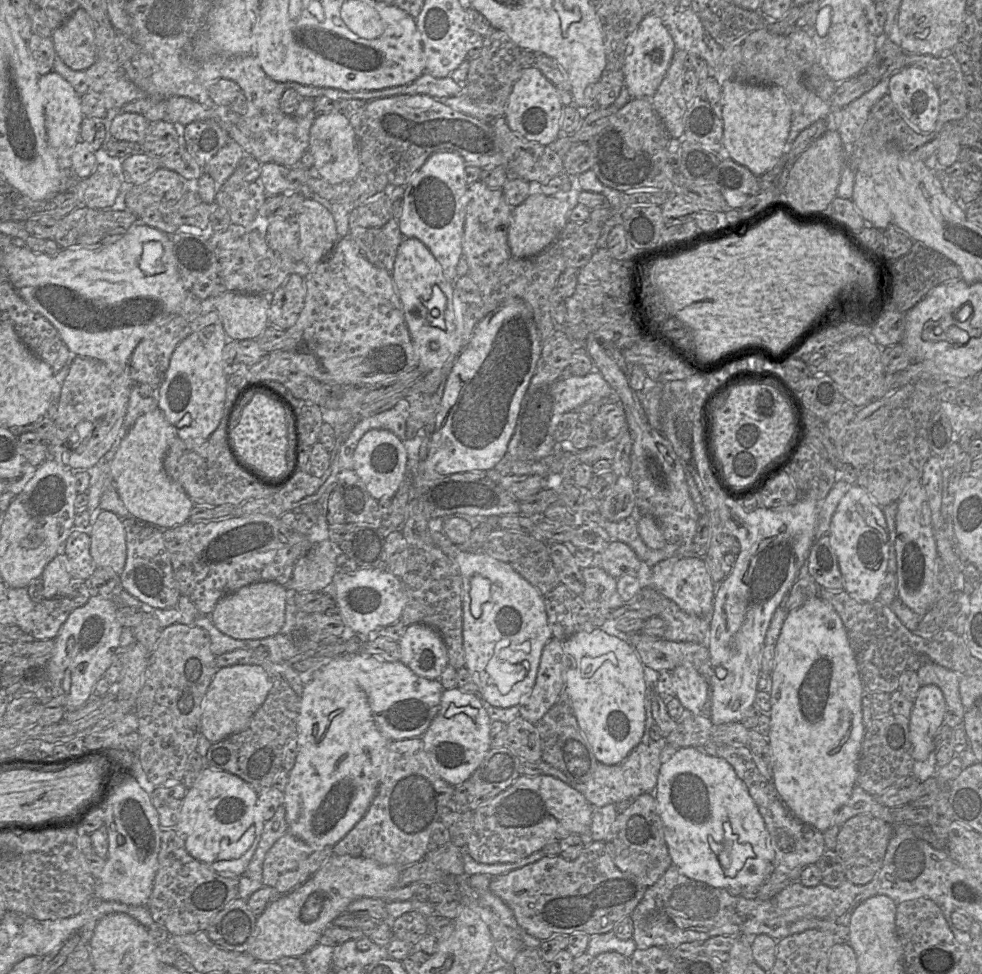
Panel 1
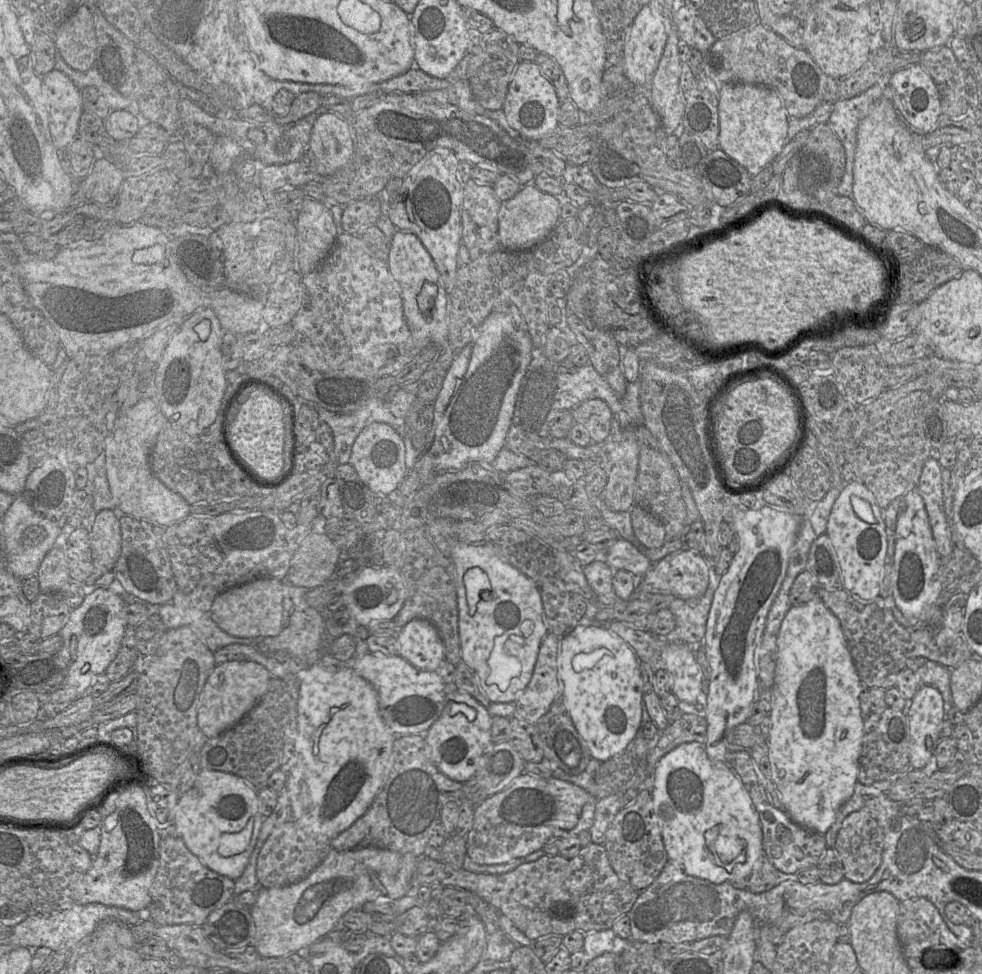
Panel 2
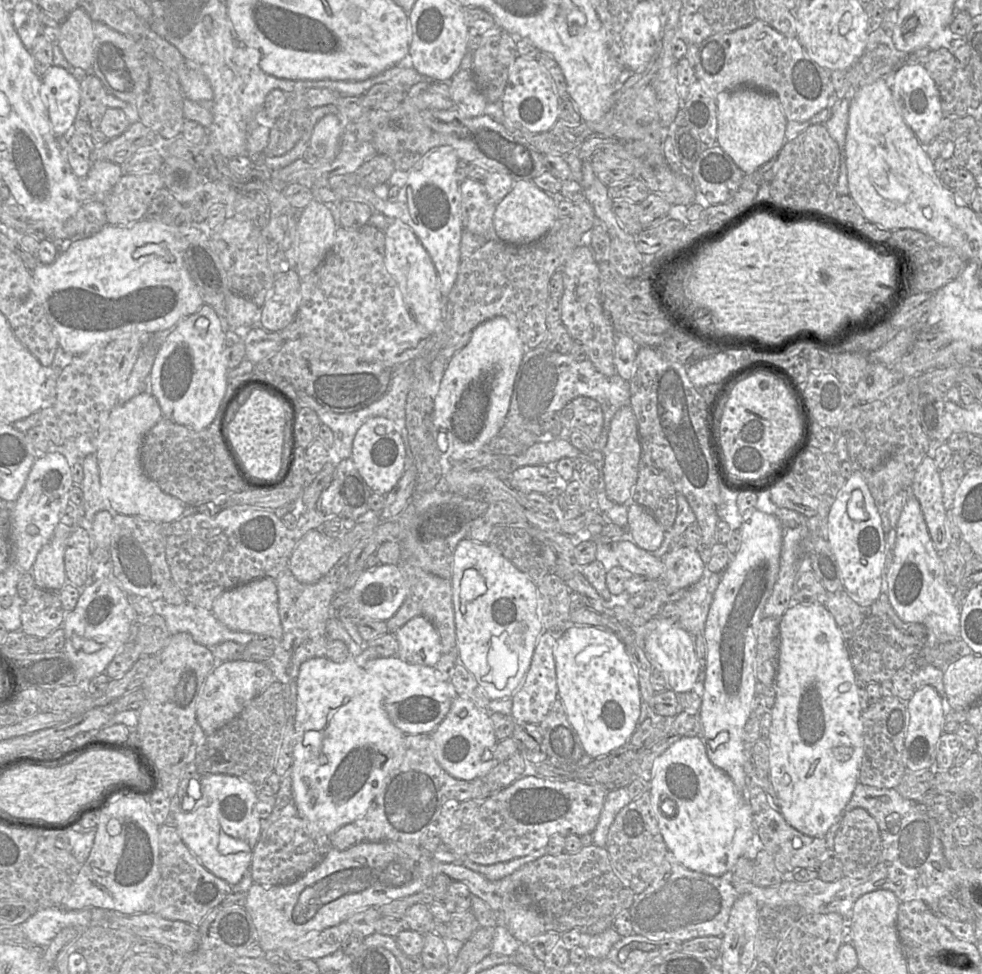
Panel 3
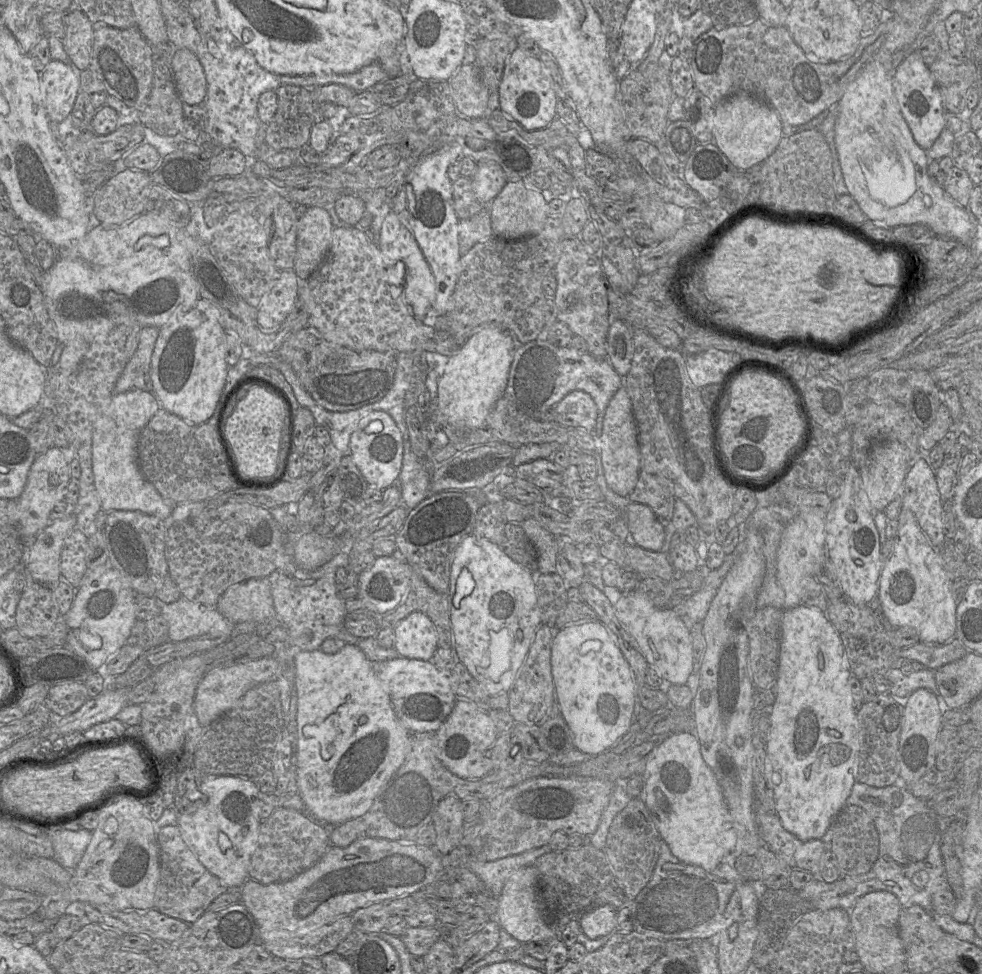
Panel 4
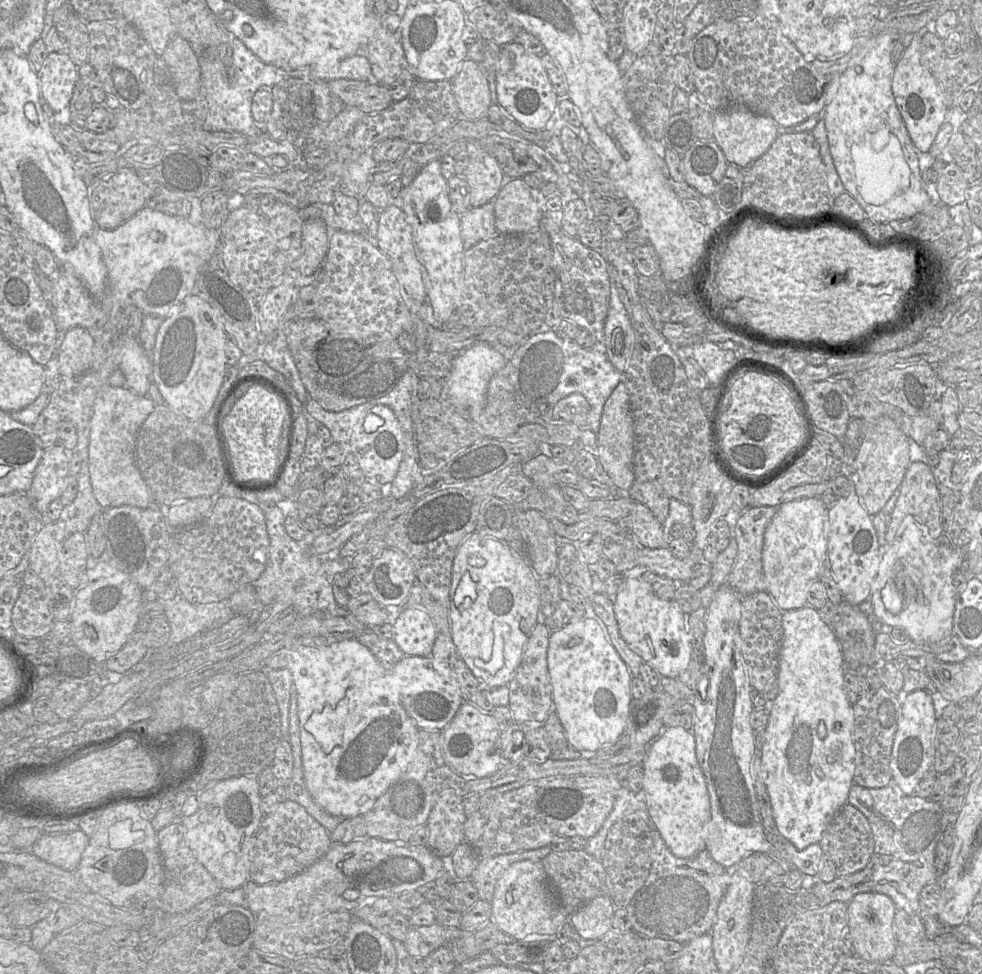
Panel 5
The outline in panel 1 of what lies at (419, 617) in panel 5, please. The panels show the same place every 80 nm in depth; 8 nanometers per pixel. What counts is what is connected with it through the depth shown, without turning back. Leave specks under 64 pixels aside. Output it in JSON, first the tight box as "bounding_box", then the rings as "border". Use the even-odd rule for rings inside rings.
{"bounding_box":[398,623,448,679],"border":[[[414,623],[406,627],[398,641],[400,661],[415,674],[427,679],[439,679],[448,665],[447,647],[434,628]]]}

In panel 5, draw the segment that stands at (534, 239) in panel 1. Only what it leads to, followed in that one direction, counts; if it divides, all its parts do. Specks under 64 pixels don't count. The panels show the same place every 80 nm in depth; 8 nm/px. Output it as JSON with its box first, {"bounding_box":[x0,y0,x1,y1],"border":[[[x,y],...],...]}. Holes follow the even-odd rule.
{"bounding_box":[494,177,547,234],"border":[[[522,177],[513,178],[503,185],[494,199],[495,225],[500,233],[513,234],[531,232],[541,228],[541,221],[545,214],[547,198],[539,191],[533,189]]]}

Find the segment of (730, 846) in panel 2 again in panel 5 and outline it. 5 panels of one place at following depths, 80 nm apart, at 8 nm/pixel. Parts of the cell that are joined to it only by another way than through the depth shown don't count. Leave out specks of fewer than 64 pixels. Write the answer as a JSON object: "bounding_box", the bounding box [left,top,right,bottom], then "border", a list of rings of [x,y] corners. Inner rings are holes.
{"bounding_box":[642,727,710,858],"border":[[[682,727],[664,728],[647,747],[642,763],[642,795],[650,819],[668,849],[679,858],[691,858],[706,850],[710,803],[704,774],[695,754],[695,739],[690,730]]]}

